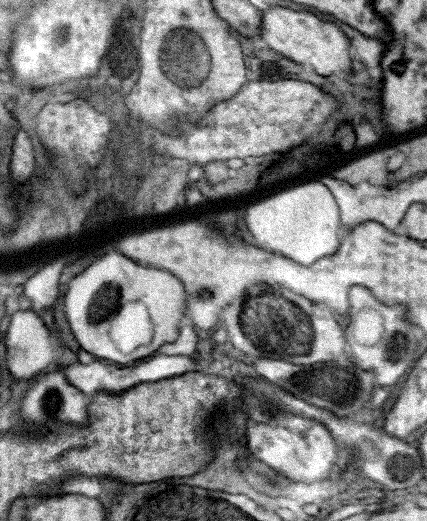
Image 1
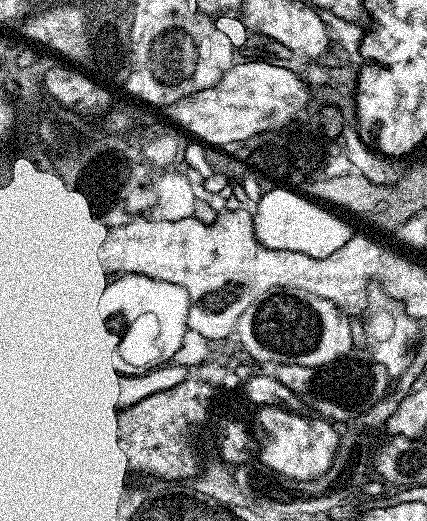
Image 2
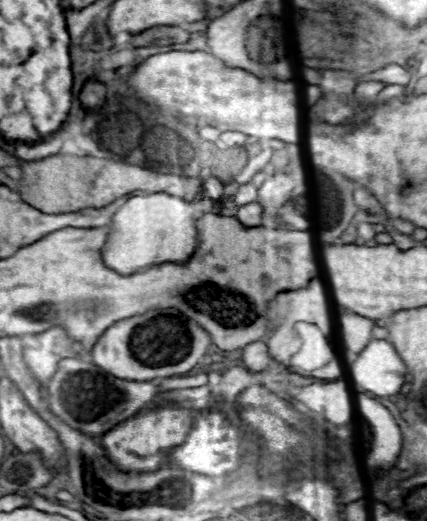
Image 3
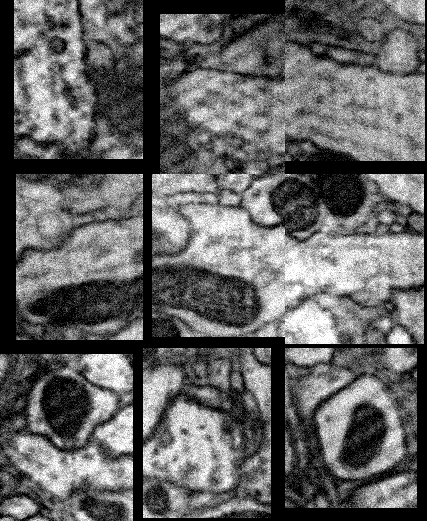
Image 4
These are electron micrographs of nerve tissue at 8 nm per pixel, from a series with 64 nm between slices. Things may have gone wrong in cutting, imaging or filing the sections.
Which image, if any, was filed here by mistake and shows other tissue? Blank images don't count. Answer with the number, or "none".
none

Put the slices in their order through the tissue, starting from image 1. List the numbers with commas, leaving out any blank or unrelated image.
1, 2, 3, 4

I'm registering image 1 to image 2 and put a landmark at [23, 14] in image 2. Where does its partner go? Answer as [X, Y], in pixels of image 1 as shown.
[36, 11]

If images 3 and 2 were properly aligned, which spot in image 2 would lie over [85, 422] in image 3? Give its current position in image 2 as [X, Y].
[352, 413]

